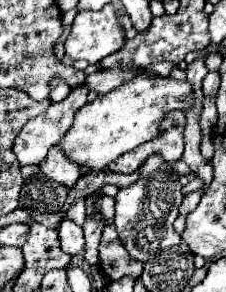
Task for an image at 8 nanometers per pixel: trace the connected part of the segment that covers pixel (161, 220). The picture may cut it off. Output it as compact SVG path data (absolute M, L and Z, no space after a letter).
M151 155L141 165L141 179L137 183L119 189L115 197L115 227L119 233L119 241L125 245L133 259L147 263L159 249L181 243L181 237L173 231L173 221L177 219L177 207L181 199L183 193L179 173L175 173L171 165L165 163L159 155Z

